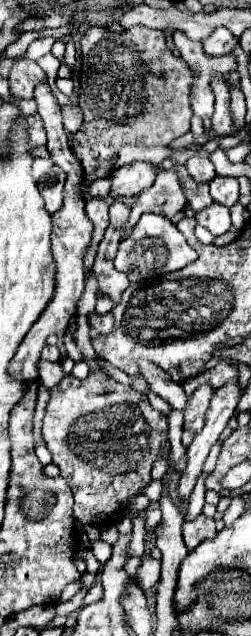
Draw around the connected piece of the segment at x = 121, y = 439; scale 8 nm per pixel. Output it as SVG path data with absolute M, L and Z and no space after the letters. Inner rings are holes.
M90 373L84 381L66 375L50 389L42 435L52 453L52 463L58 465L60 475L68 481L74 493L74 517L86 525L110 525L114 505L124 505L128 497L136 495L150 483L152 463L160 459L160 445L168 437L168 419L150 405L146 395L116 381L106 381L102 373Z

